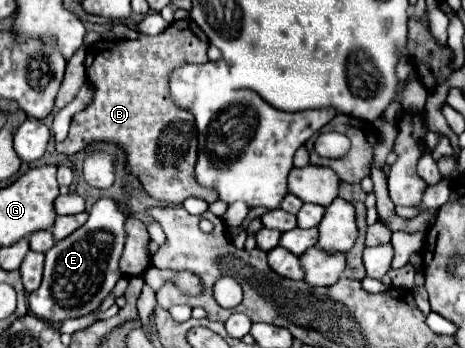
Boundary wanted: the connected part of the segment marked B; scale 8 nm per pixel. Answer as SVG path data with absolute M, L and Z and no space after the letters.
M178 20L178 22L172 22L172 26L168 26L158 36L142 34L136 40L122 40L122 42L100 40L96 44L90 44L86 48L86 74L96 90L94 102L72 118L68 138L64 142L56 144L56 150L62 154L76 154L90 142L98 142L98 140L116 142L126 150L128 172L130 174L134 172L134 176L142 182L144 190L150 196L154 196L156 200L162 200L168 204L182 204L186 198L196 196L196 198L206 200L208 204L216 202L218 192L214 188L200 186L194 176L194 166L198 160L198 132L196 132L194 116L174 104L174 100L170 96L170 88L168 88L170 74L178 66L208 62L206 34L198 26L196 28L194 26L196 24L192 20Z

